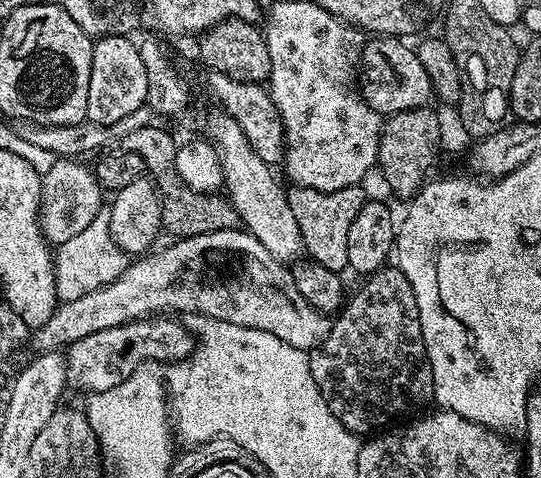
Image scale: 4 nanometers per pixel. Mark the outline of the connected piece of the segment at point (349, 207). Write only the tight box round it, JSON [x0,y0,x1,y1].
[286,186,366,273]

